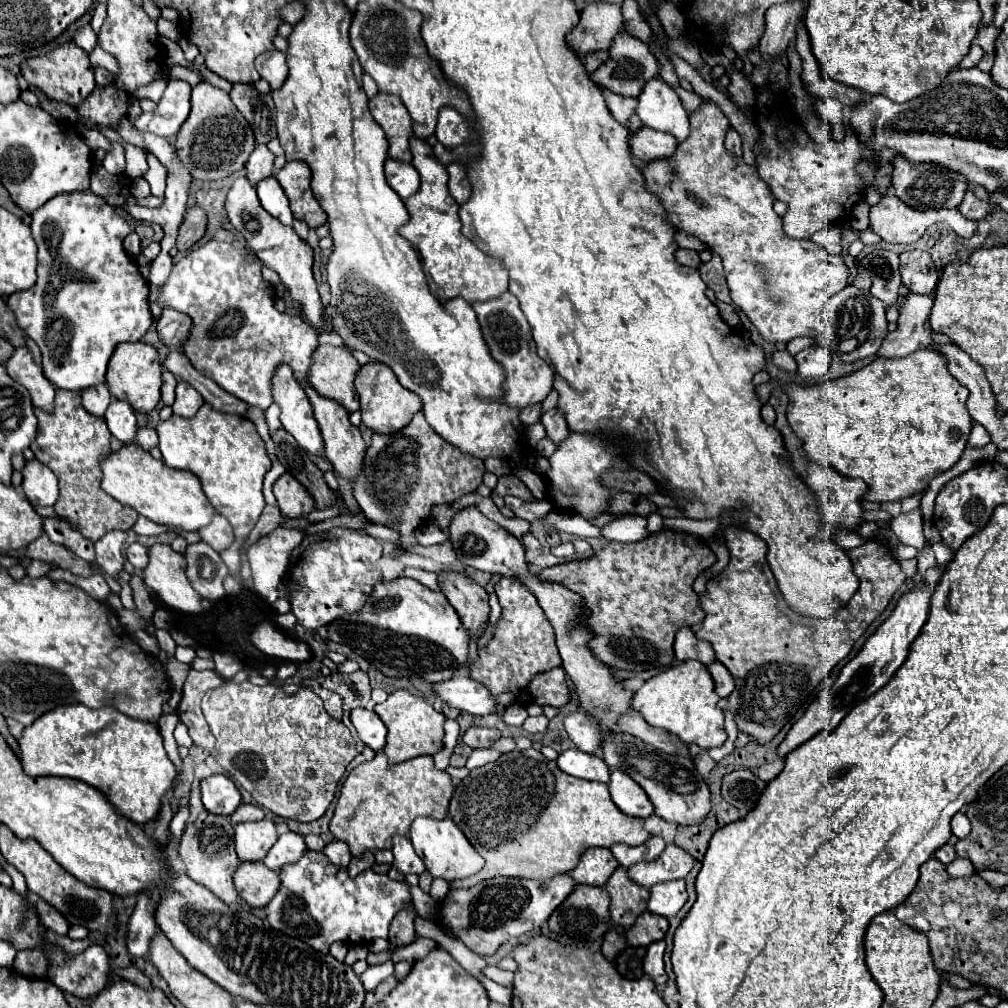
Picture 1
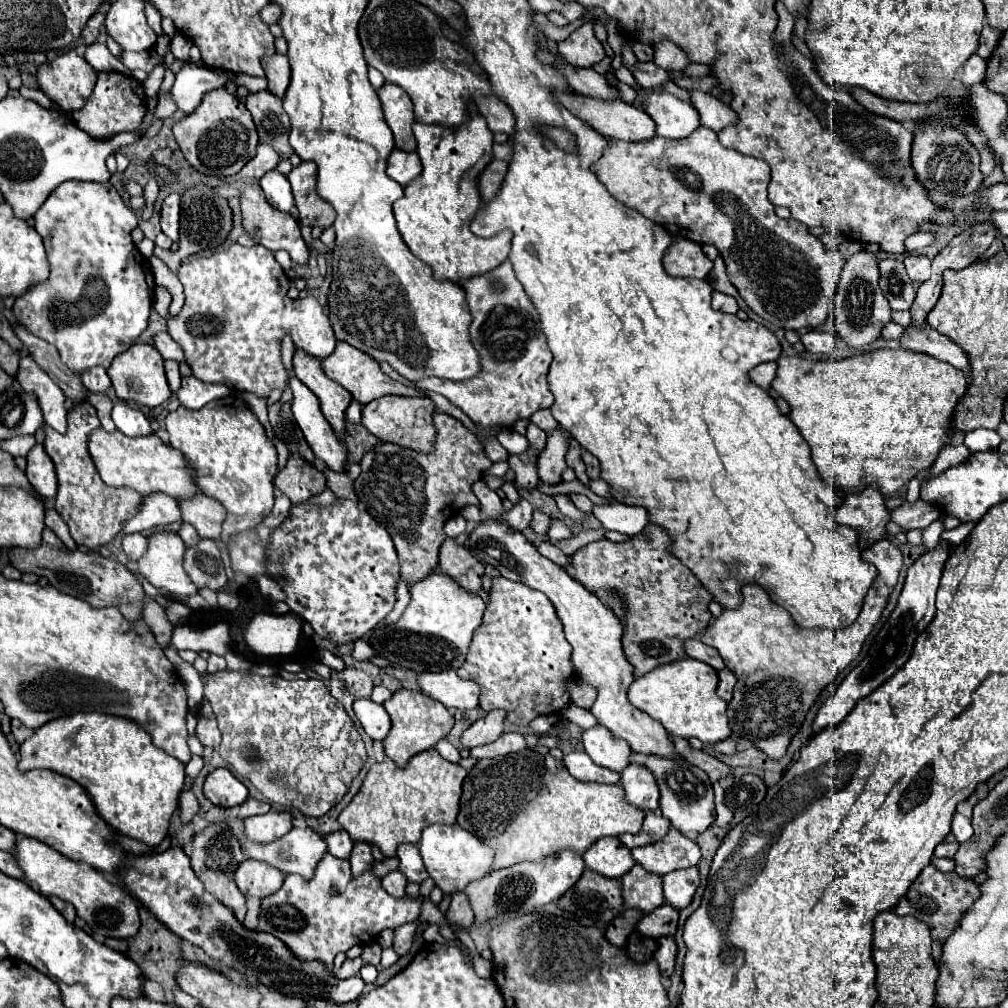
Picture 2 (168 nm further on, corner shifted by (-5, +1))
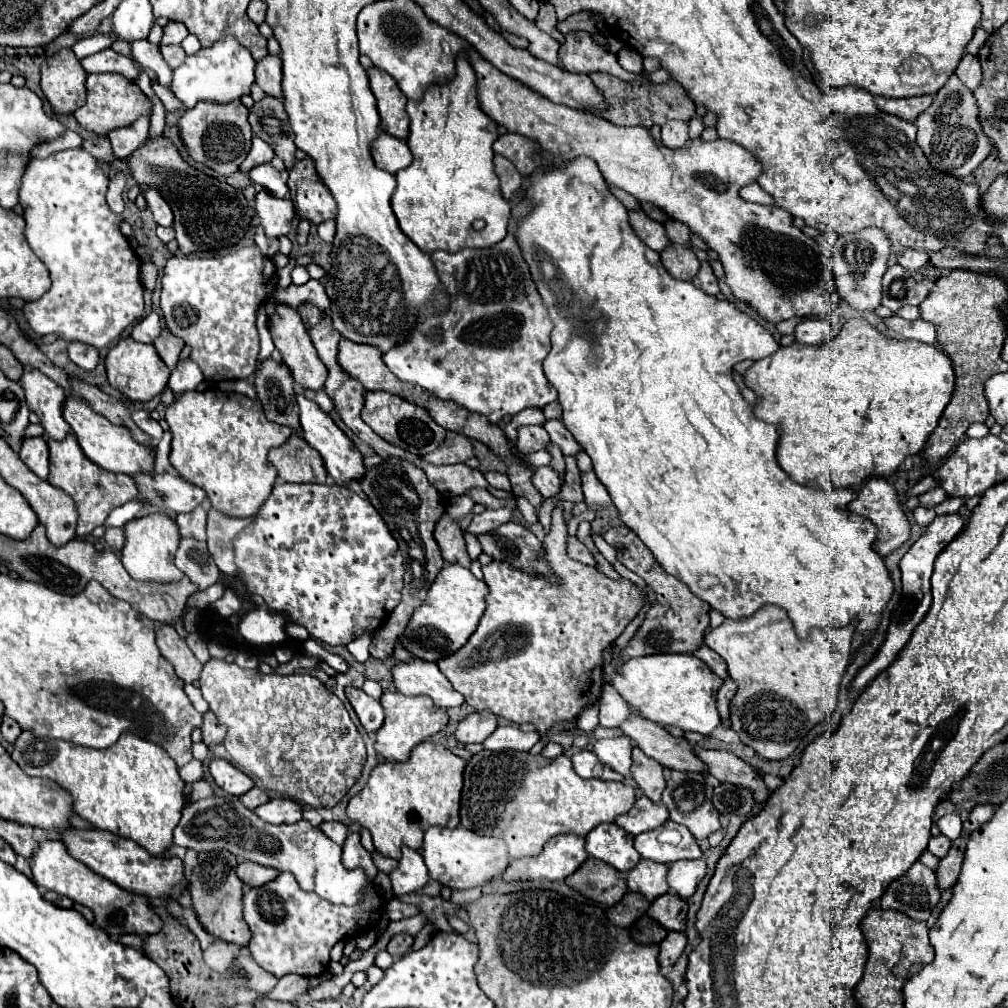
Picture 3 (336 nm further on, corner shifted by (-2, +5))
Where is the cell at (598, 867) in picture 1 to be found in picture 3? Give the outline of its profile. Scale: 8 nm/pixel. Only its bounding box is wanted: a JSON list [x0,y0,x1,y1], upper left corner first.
[586,824,640,872]

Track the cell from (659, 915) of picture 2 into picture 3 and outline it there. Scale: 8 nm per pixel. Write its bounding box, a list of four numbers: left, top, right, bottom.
[648,894,688,930]

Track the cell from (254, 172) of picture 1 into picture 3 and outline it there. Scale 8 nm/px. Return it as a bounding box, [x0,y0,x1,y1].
[240,136,274,172]

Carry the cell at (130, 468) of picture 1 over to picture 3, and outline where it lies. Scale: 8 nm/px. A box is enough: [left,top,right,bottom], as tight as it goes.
[62,396,156,474]

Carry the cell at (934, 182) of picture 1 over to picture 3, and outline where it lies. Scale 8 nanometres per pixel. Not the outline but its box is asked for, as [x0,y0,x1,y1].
[918,74,992,178]

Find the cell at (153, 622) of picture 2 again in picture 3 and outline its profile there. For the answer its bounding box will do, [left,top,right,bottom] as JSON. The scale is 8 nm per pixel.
[156,624,202,684]

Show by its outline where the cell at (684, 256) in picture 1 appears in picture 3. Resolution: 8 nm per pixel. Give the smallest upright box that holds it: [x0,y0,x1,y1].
[660,218,700,280]

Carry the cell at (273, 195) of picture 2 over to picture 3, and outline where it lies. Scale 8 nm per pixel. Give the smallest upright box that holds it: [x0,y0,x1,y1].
[248,164,288,198]

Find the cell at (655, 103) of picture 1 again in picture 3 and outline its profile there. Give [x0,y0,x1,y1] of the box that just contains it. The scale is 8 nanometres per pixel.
[662,122,688,150]

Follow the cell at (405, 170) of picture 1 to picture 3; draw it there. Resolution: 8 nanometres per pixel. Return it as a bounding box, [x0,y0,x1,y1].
[370,132,412,174]

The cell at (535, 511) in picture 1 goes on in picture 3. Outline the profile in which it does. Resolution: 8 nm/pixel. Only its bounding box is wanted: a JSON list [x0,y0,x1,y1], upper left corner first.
[466,508,514,536]

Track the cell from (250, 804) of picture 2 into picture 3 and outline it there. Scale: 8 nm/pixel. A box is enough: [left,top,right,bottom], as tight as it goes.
[240,786,270,810]

